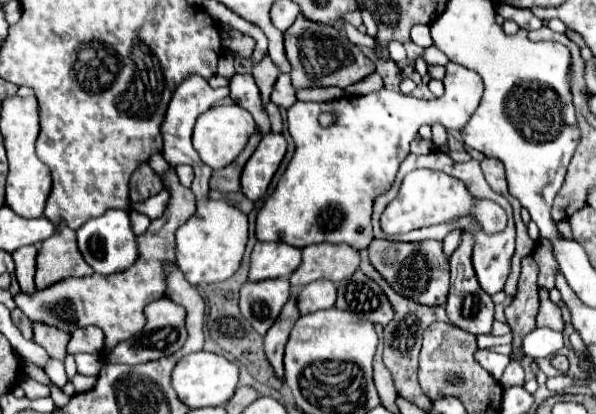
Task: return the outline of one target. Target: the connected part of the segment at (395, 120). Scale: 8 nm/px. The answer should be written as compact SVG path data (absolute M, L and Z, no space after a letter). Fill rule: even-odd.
M447 63L445 69L447 69L443 79L445 95L431 101L409 97L399 91L387 91L387 89L381 89L371 95L343 95L327 103L297 101L287 111L289 133L295 141L295 155L287 165L283 177L279 179L275 191L265 199L263 207L257 213L257 225L255 225L257 241L283 241L299 249L311 243L331 241L331 243L347 243L357 251L367 249L369 243L373 241L373 233L371 233L373 199L379 193L389 189L399 169L399 163L409 153L409 143L417 137L417 129L421 125L439 123L445 129L461 131L469 121L469 117L479 107L479 101L483 97L483 79L479 77L479 73L459 63ZM327 111L335 115L335 123L329 127L321 127L317 117Z

